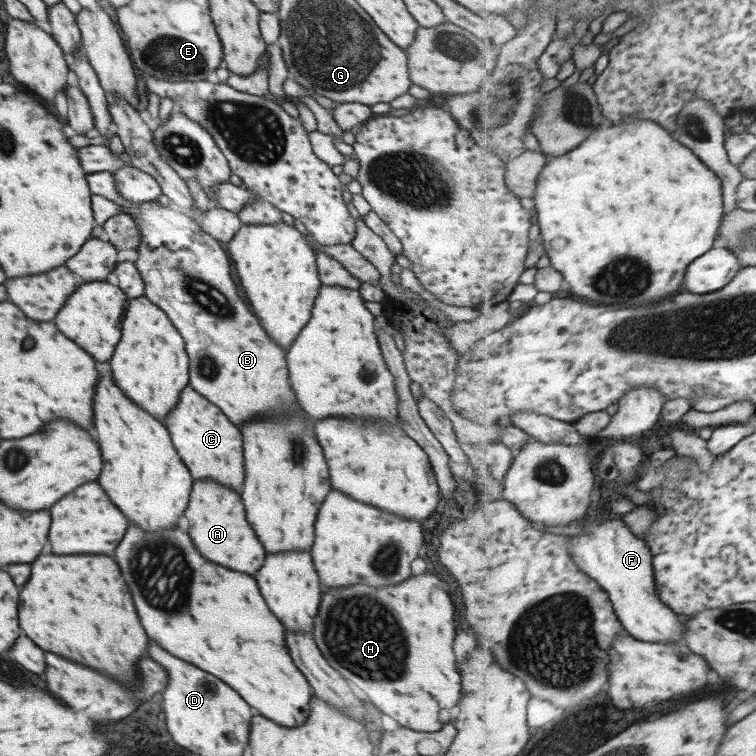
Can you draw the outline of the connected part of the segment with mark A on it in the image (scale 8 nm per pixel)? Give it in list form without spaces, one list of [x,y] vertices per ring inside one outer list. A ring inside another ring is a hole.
[[[211,478],[192,481],[183,518],[187,520],[186,532],[189,534],[189,540],[207,562],[213,562],[226,570],[249,574],[251,577],[261,568],[266,553],[245,518],[245,510],[237,491],[225,488],[213,482]]]

